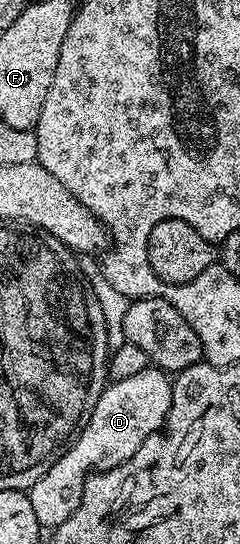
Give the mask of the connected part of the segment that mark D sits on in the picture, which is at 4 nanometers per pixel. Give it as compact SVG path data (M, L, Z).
M149 367L138 371L138 375L130 375L130 379L121 381L112 381L102 391L94 411L84 422L82 428L77 432L74 440L59 459L34 483L32 488L27 490L30 503L34 506L34 515L38 515L38 523L41 527L55 527L70 519L70 515L78 507L78 503L84 494L84 485L88 482L93 473L107 473L114 467L126 463L142 447L142 443L150 435L161 432L165 421L168 419L168 412L172 406L172 381L169 374L164 370L155 367Z

